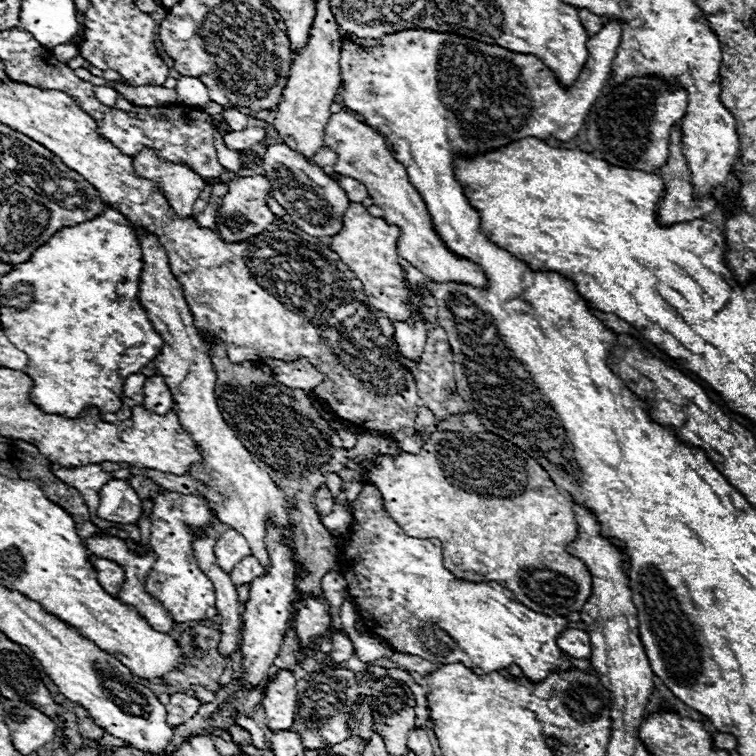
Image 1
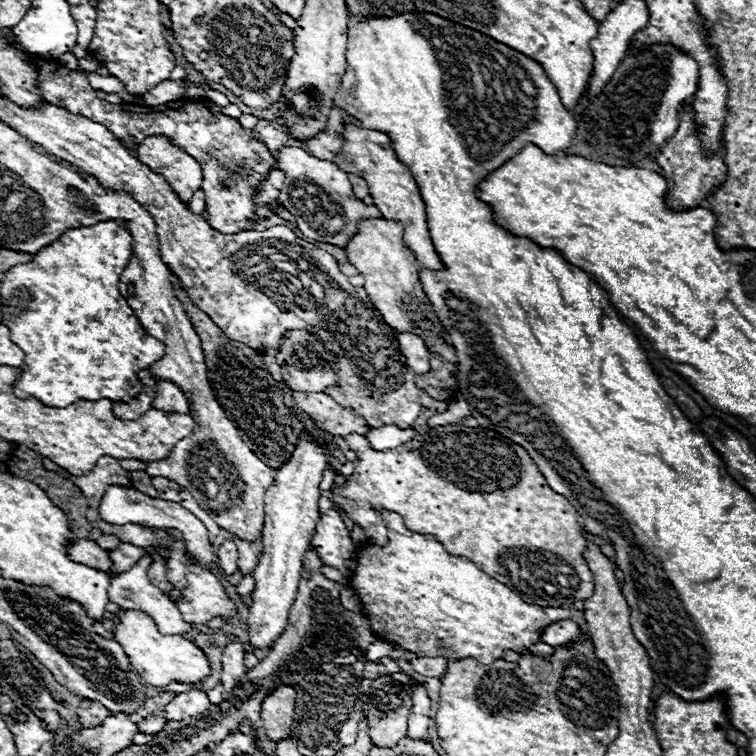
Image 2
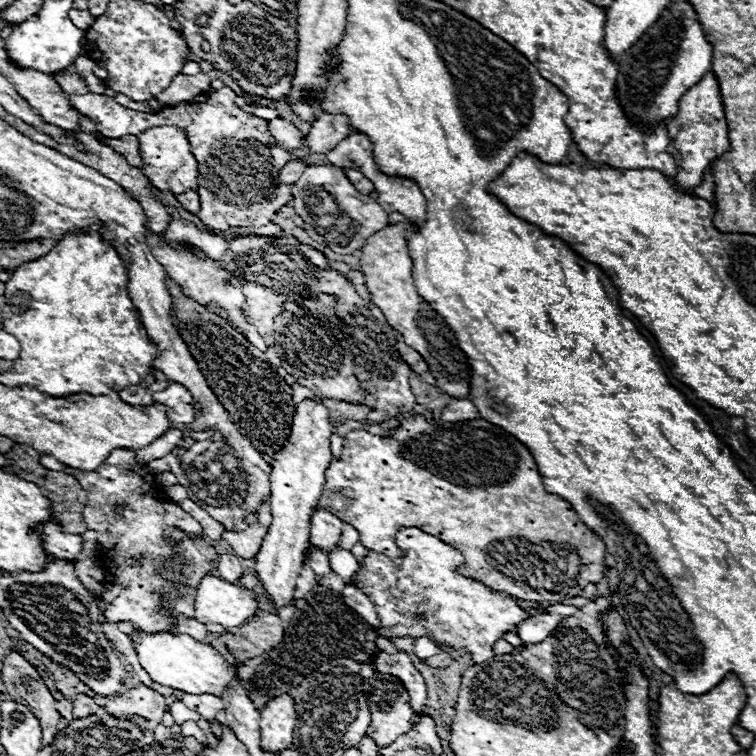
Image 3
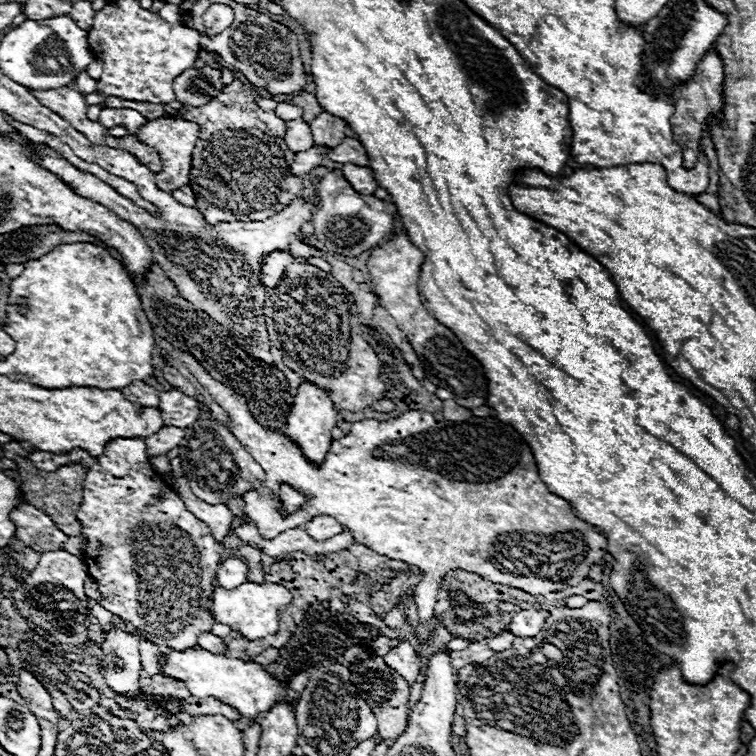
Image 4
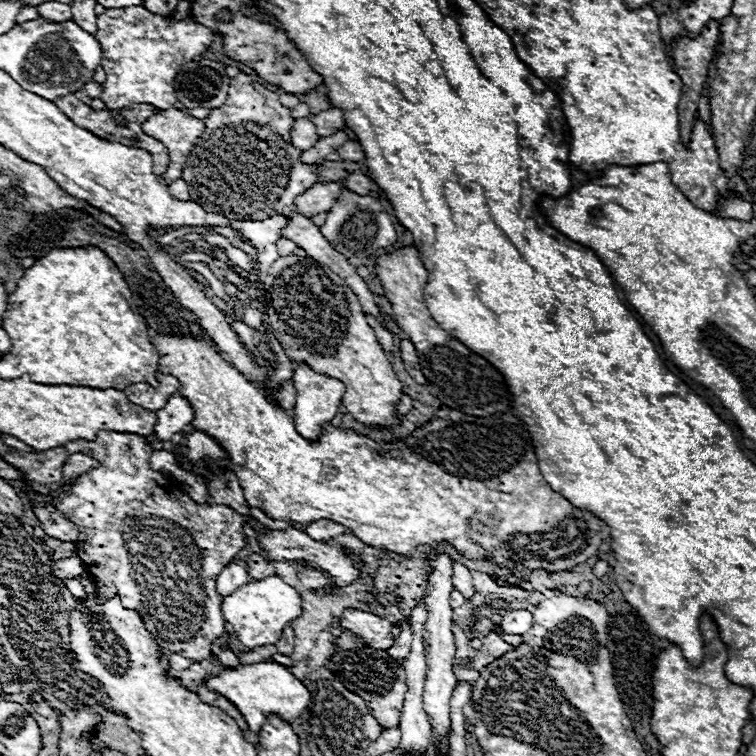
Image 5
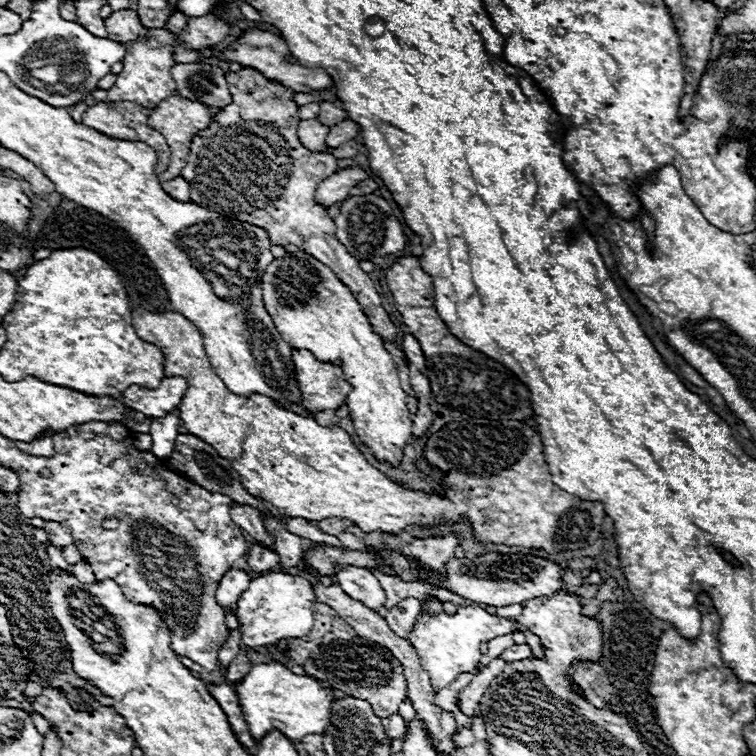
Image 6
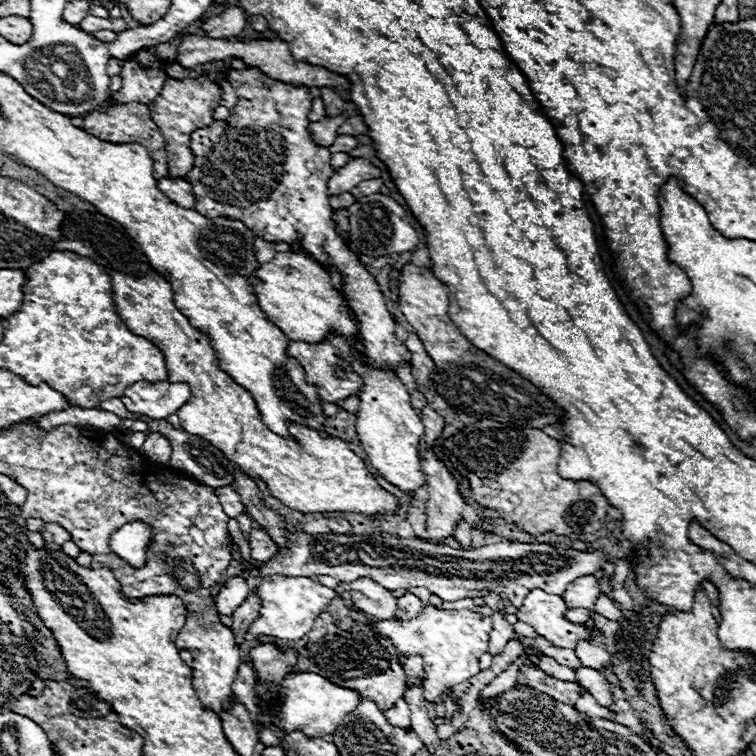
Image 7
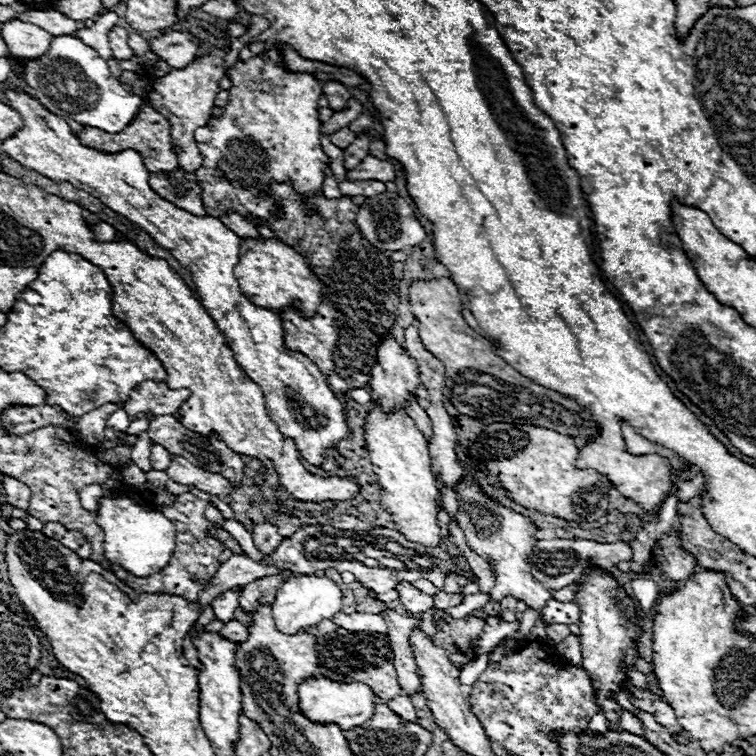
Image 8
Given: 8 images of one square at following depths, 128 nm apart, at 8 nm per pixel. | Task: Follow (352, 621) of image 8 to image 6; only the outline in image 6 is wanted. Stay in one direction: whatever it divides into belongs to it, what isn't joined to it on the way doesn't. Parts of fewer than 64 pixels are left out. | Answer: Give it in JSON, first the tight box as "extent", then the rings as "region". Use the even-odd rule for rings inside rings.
{"extent":[408,606,520,688],"region":[[[462,606],[454,616],[440,614],[440,616],[428,618],[420,614],[416,618],[416,624],[408,640],[414,644],[422,666],[428,670],[432,686],[446,688],[458,674],[470,672],[478,666],[480,642],[492,640],[504,634],[514,634],[514,632],[520,632],[520,628],[516,628],[516,620],[492,616],[480,606]]]}

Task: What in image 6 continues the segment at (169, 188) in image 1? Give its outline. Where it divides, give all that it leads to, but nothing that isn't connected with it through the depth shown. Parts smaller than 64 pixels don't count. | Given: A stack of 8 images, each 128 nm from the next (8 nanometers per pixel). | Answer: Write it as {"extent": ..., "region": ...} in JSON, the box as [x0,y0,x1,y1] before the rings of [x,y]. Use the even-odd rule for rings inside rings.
{"extent":[148,94,212,182],"region":[[[178,94],[170,96],[168,100],[164,100],[164,104],[160,104],[160,108],[154,110],[154,116],[148,116],[148,126],[150,128],[156,128],[168,142],[170,150],[172,150],[172,156],[170,156],[170,166],[166,172],[158,174],[158,180],[164,182],[164,180],[172,180],[172,176],[180,176],[184,164],[186,164],[186,158],[188,158],[188,152],[190,152],[190,142],[192,138],[208,128],[212,116],[208,112],[208,106],[206,104],[200,104],[200,102],[190,102],[186,98],[180,98]],[[160,110],[160,112],[158,112]],[[158,112],[158,114],[156,114]]]}

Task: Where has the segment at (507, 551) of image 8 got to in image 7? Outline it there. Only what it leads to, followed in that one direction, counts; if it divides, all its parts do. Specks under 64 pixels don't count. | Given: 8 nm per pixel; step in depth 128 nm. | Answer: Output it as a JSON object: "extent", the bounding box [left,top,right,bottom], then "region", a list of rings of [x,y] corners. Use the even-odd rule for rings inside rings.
{"extent":[516,588,590,650],"region":[[[534,588],[524,598],[516,616],[534,630],[540,630],[540,636],[548,638],[552,646],[574,650],[580,640],[590,640],[590,632],[582,624],[570,622],[566,618],[566,610],[568,606],[562,596],[546,594],[544,590]]]}

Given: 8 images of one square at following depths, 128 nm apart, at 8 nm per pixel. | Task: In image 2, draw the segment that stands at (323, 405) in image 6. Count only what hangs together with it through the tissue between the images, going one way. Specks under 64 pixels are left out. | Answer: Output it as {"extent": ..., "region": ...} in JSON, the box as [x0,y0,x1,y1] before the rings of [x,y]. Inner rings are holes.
{"extent":[248,438,326,650],"region":[[[300,438],[292,458],[276,472],[274,486],[264,496],[264,530],[262,530],[262,554],[260,564],[254,570],[256,588],[252,592],[252,604],[248,608],[248,642],[256,650],[272,648],[272,644],[284,632],[288,624],[288,612],[294,604],[302,556],[310,544],[318,520],[320,480],[326,470],[326,452],[310,438]]]}

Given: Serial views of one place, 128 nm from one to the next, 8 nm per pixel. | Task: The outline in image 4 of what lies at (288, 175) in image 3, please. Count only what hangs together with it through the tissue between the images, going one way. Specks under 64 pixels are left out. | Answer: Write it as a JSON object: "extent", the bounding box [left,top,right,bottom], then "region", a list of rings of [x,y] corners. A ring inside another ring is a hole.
{"extent":[290,146,326,176],"region":[[[314,146],[306,152],[298,152],[294,156],[294,162],[292,162],[292,168],[290,168],[290,174],[292,176],[306,176],[308,172],[312,172],[314,168],[318,168],[320,160],[326,156],[326,148],[324,146]]]}

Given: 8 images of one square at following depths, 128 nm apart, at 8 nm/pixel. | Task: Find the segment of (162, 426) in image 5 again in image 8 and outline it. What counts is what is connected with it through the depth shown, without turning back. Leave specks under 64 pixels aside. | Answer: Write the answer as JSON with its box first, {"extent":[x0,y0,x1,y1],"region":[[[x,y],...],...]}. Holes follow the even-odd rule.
{"extent":[150,444,172,470],"region":[[[152,444],[150,446],[150,460],[152,460],[154,470],[166,470],[168,464],[172,462],[172,456],[166,448],[160,448],[160,444]]]}

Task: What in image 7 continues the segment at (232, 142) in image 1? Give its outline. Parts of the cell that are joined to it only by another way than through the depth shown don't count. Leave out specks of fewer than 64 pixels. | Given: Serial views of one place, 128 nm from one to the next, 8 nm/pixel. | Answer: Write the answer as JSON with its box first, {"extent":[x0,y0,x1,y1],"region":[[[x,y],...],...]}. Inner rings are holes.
{"extent":[310,114,348,148],"region":[[[348,114],[342,116],[334,116],[334,118],[324,118],[320,122],[310,122],[310,132],[312,132],[312,140],[316,140],[316,144],[328,148],[332,146],[334,138],[336,138],[336,130],[340,128],[340,124],[348,118]]]}

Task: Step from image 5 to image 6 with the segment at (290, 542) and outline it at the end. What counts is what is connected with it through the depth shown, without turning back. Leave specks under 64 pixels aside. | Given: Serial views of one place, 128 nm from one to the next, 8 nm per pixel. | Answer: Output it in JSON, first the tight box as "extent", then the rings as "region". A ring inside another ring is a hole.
{"extent":[232,504,386,610],"region":[[[234,504],[232,506],[232,520],[236,520],[236,524],[248,532],[258,544],[264,544],[266,548],[274,550],[274,540],[272,540],[272,534],[264,528],[264,522],[262,522],[262,516],[258,510],[250,508],[250,506],[240,506],[240,504]],[[344,566],[344,568],[336,570],[334,576],[350,598],[360,600],[364,606],[368,606],[372,610],[378,610],[380,606],[384,606],[384,602],[386,602],[384,590],[378,584],[378,580],[374,578],[374,574],[368,572],[366,568]]]}

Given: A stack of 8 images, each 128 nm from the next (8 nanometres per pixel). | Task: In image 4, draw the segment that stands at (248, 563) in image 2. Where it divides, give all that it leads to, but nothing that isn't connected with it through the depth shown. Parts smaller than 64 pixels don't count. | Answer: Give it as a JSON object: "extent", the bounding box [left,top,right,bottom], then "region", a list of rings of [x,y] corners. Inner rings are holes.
{"extent":[160,350,608,642],"region":[[[160,350],[160,352],[162,352],[162,354],[168,354],[168,356],[174,356],[174,358],[180,358],[180,360],[190,368],[190,372],[192,372],[192,374],[196,376],[196,380],[206,388],[206,392],[212,396],[212,400],[214,400],[218,406],[222,406],[224,412],[228,414],[228,418],[230,418],[230,428],[232,428],[232,434],[236,436],[236,440],[238,440],[238,442],[256,458],[256,462],[260,462],[260,466],[266,470],[266,480],[264,480],[264,482],[256,482],[254,490],[248,492],[246,498],[244,498],[244,500],[246,500],[246,514],[256,522],[258,534],[260,534],[264,540],[274,538],[276,534],[284,532],[286,528],[304,526],[304,524],[306,524],[308,520],[312,520],[314,516],[326,514],[326,516],[336,518],[344,528],[352,530],[356,542],[360,542],[360,544],[368,546],[370,550],[374,550],[374,552],[378,552],[378,554],[382,554],[382,556],[388,556],[388,558],[392,558],[392,560],[402,560],[402,562],[406,562],[406,564],[414,564],[414,566],[418,566],[418,568],[424,572],[424,580],[420,582],[420,588],[416,588],[416,594],[414,594],[414,602],[416,602],[418,616],[420,616],[420,624],[416,626],[416,638],[418,638],[418,642],[422,642],[422,640],[428,636],[428,632],[430,632],[432,612],[434,612],[434,606],[436,606],[438,580],[442,580],[442,578],[446,576],[446,572],[450,572],[450,570],[466,570],[466,572],[472,572],[472,574],[482,576],[482,578],[488,580],[488,582],[496,582],[496,584],[502,584],[502,586],[518,588],[518,590],[524,590],[524,592],[528,592],[528,594],[532,594],[532,596],[538,596],[538,594],[540,594],[540,596],[546,596],[548,592],[560,592],[560,590],[564,590],[564,588],[568,588],[568,586],[578,586],[580,580],[584,580],[584,578],[588,576],[588,572],[590,572],[590,568],[592,568],[594,564],[604,566],[604,556],[606,556],[606,544],[608,544],[608,540],[606,540],[594,526],[590,526],[590,524],[586,524],[584,520],[576,518],[574,512],[572,512],[572,508],[570,508],[570,504],[568,504],[564,498],[560,498],[560,496],[548,492],[548,488],[544,486],[544,482],[542,482],[540,476],[538,476],[538,468],[536,468],[534,456],[532,456],[532,452],[530,452],[530,446],[524,442],[524,438],[522,438],[512,426],[508,426],[508,424],[504,424],[504,422],[498,422],[498,420],[492,418],[492,416],[488,416],[488,418],[474,418],[474,416],[472,416],[472,418],[468,418],[466,422],[450,422],[450,420],[438,422],[438,420],[436,420],[430,412],[426,412],[426,410],[408,410],[408,412],[404,412],[402,416],[392,418],[392,420],[388,420],[388,422],[360,420],[360,422],[354,422],[352,430],[350,430],[344,438],[332,440],[332,446],[330,446],[330,450],[328,450],[328,454],[326,454],[326,462],[324,462],[320,468],[314,468],[310,462],[306,462],[306,458],[304,458],[302,452],[294,446],[292,440],[288,440],[286,436],[282,436],[282,434],[276,432],[276,430],[270,430],[270,428],[260,426],[260,424],[252,418],[246,400],[240,398],[238,394],[232,394],[230,388],[226,388],[226,386],[222,386],[220,382],[216,382],[216,380],[200,366],[200,362],[198,362],[194,356],[190,356],[188,352],[182,352],[182,350]],[[282,482],[288,482],[288,484],[292,484],[294,488],[298,488],[298,490],[302,490],[302,492],[306,492],[306,494],[310,496],[310,500],[308,500],[306,506],[302,506],[298,512],[294,512],[294,514],[290,514],[290,516],[286,516],[286,518],[280,514],[282,502],[280,502],[280,498],[278,498],[278,488],[280,488]],[[568,532],[576,532],[576,534],[582,534],[582,536],[564,536],[564,544],[562,544],[560,552],[554,552],[552,536],[556,536],[556,534],[568,534]],[[528,536],[532,536],[532,538],[536,540],[536,544],[542,546],[542,554],[534,554],[532,550],[526,548],[526,546],[528,546],[528,544],[526,544],[526,542],[528,542],[528,540],[526,540]]]}

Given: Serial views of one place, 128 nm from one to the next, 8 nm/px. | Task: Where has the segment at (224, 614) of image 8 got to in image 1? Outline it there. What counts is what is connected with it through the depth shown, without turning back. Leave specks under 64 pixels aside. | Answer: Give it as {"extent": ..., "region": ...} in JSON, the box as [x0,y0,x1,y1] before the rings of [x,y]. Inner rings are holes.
{"extent":[216,528,250,572],"region":[[[228,528],[218,540],[216,540],[216,562],[220,564],[220,568],[224,572],[232,572],[232,568],[244,558],[250,554],[250,548],[244,540],[244,536],[232,528]]]}

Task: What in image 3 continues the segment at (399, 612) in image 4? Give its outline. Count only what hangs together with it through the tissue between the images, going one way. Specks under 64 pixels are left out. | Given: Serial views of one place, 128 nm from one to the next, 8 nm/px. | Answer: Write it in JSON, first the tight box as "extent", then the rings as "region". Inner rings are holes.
{"extent":[342,584,378,629],"region":[[[346,584],[344,590],[342,590],[342,600],[354,610],[358,612],[368,624],[372,624],[375,629],[378,628],[378,616],[374,612],[374,606],[372,602],[354,586],[354,584]]]}

